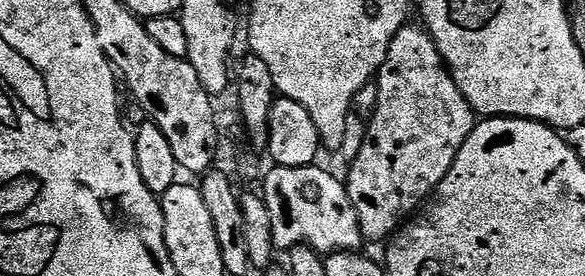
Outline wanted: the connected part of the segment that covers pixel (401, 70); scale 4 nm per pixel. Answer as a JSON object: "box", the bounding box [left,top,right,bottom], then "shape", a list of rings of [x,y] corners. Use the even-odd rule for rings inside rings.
{"box":[344,24,476,243],"shape":[[[407,24],[403,26],[399,34],[390,41],[388,56],[384,60],[382,67],[378,69],[376,81],[379,86],[379,100],[376,103],[375,114],[368,119],[366,139],[360,148],[360,156],[356,156],[354,163],[348,167],[347,174],[350,175],[345,176],[344,183],[347,194],[351,198],[356,212],[359,214],[363,239],[370,241],[371,238],[374,242],[383,241],[382,243],[385,243],[433,195],[434,191],[438,189],[438,185],[444,180],[444,176],[448,176],[448,172],[452,168],[452,164],[456,160],[460,148],[464,148],[464,140],[468,140],[468,136],[474,130],[476,115],[473,108],[468,104],[468,100],[464,100],[460,88],[456,88],[456,80],[452,80],[450,67],[442,59],[440,52],[436,48],[436,44],[431,40],[430,35],[426,33],[421,25],[415,24],[413,26],[413,24]]]}

